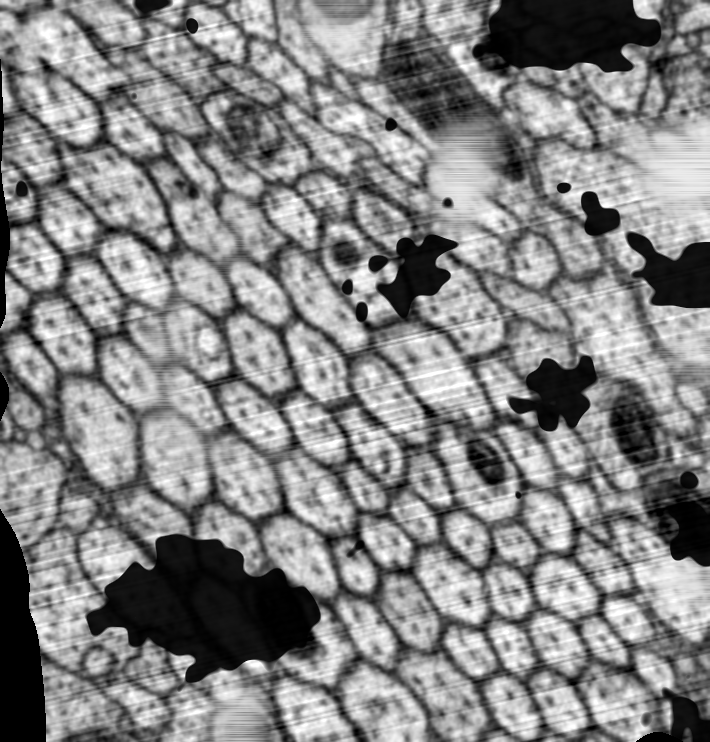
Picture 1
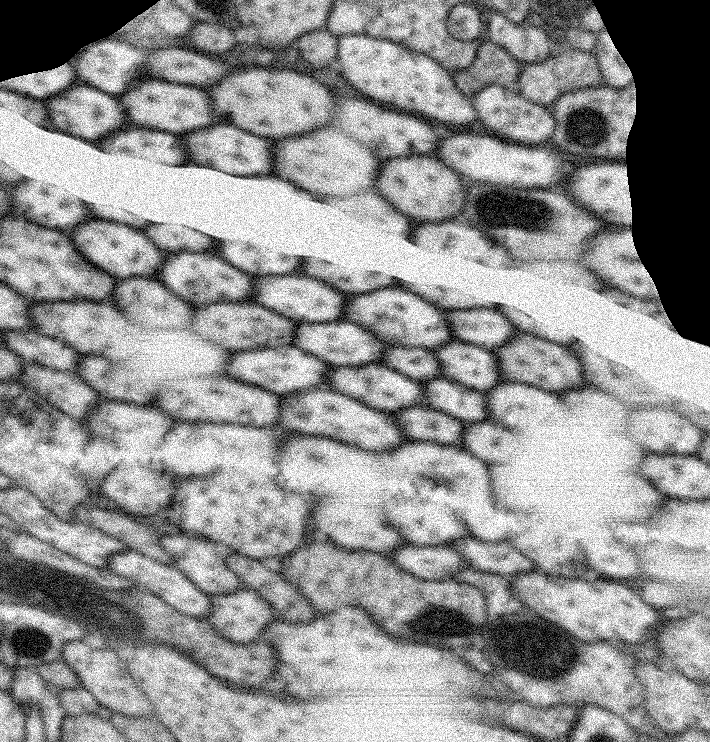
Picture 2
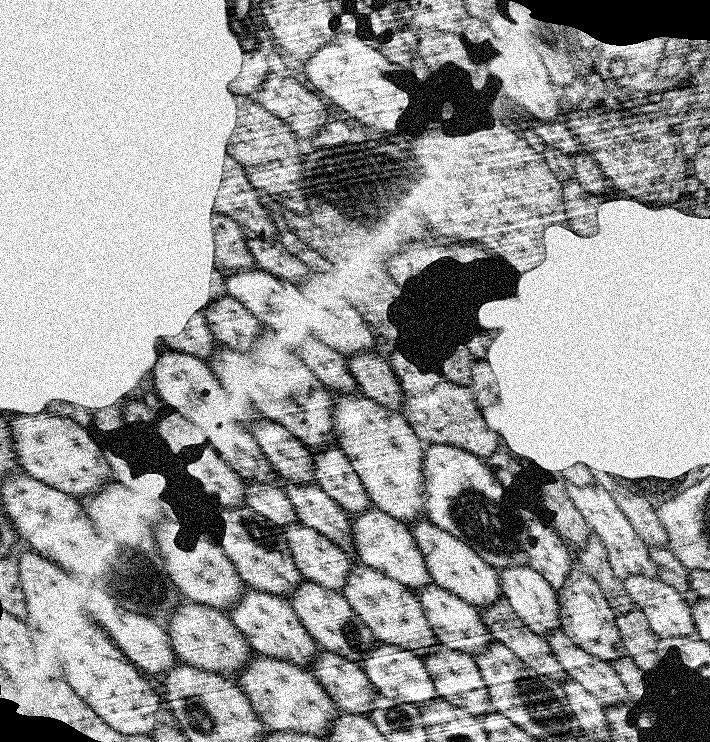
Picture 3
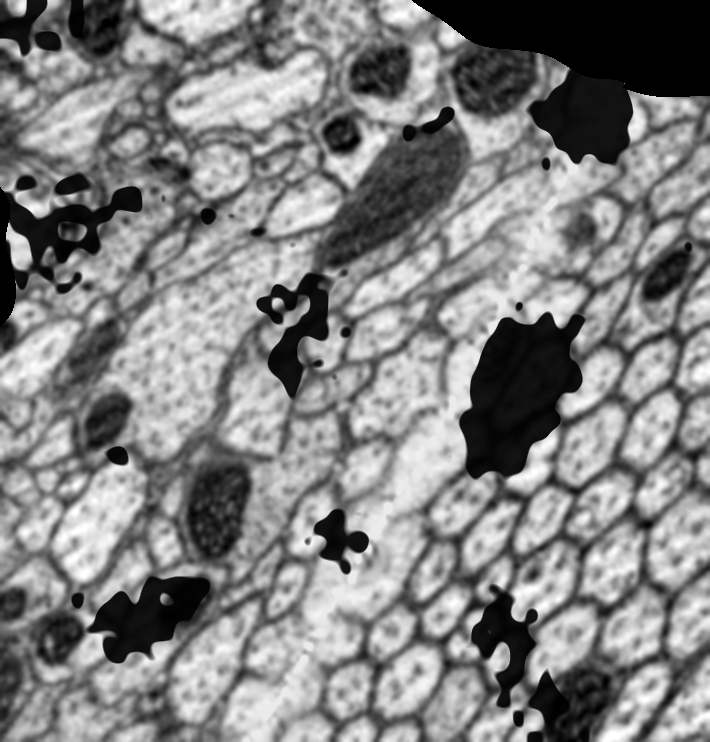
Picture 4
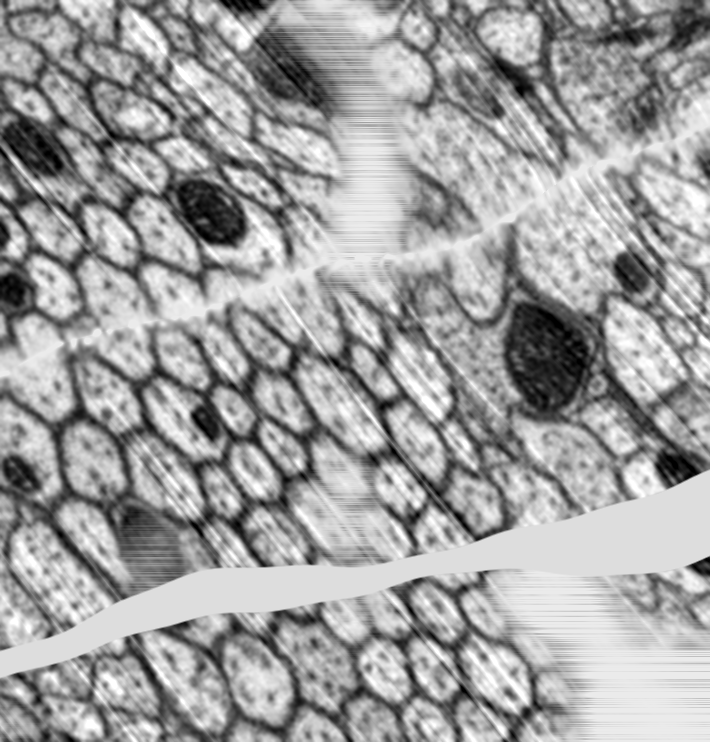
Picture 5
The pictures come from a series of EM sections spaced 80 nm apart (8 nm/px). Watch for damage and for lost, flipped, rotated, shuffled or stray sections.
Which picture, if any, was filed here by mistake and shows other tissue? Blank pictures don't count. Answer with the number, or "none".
none

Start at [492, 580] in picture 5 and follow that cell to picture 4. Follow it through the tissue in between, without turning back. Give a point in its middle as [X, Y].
[253, 699]

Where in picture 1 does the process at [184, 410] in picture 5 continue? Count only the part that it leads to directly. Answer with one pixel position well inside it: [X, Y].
[311, 493]

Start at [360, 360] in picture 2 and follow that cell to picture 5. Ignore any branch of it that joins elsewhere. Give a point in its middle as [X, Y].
[180, 358]

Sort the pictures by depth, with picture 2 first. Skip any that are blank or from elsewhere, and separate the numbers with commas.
2, 1, 4, 3, 5

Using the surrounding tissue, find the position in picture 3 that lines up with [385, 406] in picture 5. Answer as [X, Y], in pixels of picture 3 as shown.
[308, 365]

